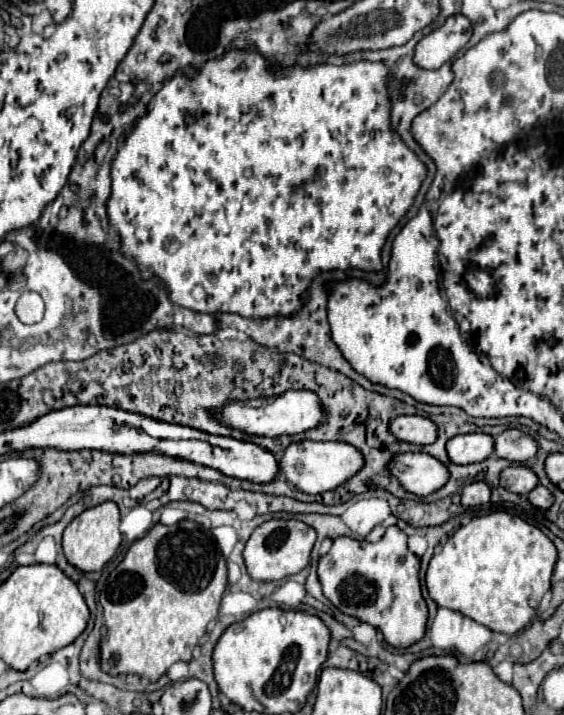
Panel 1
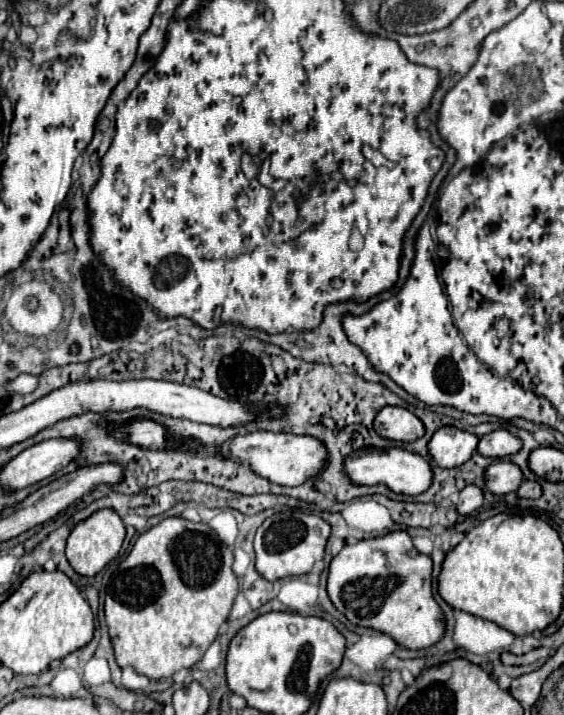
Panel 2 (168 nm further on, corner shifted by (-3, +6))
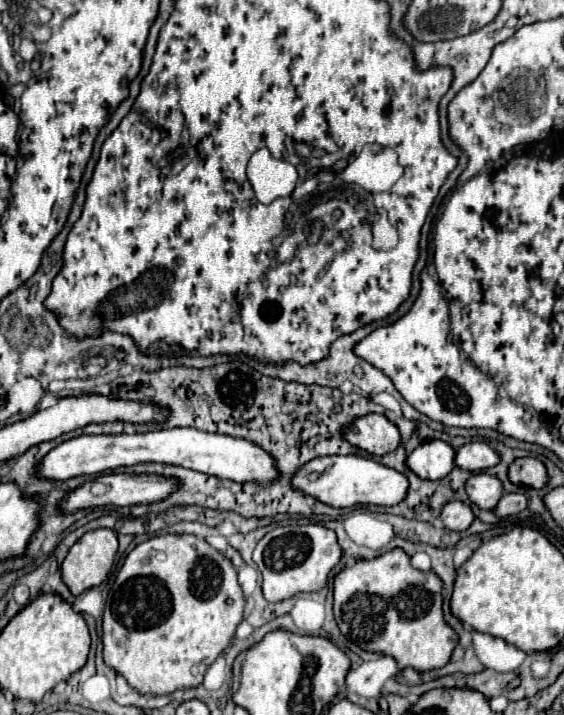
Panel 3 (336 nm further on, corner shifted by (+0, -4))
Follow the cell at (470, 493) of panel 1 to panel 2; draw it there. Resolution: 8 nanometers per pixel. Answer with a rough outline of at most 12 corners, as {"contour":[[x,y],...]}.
{"contour":[[477,486],[459,492],[457,512],[473,514],[483,504],[483,492]]}

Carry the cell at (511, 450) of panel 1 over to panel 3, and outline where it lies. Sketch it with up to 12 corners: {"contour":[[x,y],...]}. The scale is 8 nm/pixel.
{"contour":[[486,442],[456,450],[456,466],[484,472],[500,462]]}

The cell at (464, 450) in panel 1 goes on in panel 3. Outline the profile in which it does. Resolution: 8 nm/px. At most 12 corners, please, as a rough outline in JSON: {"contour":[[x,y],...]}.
{"contour":[[426,440],[406,464],[424,480],[442,480],[456,466],[448,442]]}

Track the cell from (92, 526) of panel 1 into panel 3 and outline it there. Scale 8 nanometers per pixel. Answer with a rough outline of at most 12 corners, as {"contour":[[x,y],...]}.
{"contour":[[110,528],[86,532],[62,562],[74,596],[100,586],[118,552]]}

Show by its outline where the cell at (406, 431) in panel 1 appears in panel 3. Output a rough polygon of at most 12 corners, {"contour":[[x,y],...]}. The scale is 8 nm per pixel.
{"contour":[[366,414],[346,428],[346,440],[384,456],[402,436],[384,414]]}

